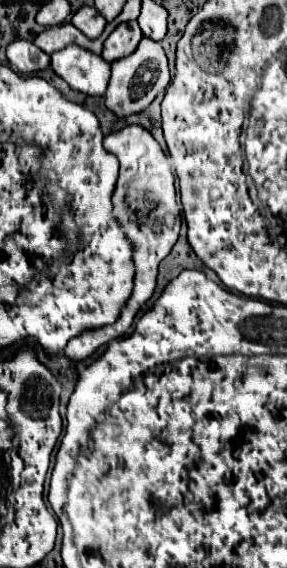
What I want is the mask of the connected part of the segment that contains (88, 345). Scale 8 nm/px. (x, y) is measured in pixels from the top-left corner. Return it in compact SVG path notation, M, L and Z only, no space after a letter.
M127 125L125 129L107 135L103 141L103 147L105 151L113 153L119 161L119 179L117 179L111 201L113 201L115 217L119 225L123 227L127 241L131 241L131 247L133 247L135 277L133 277L131 297L123 305L113 325L103 325L99 329L83 331L79 337L73 337L67 343L65 355L73 361L87 359L97 347L109 343L111 339L123 337L131 331L135 313L155 291L157 267L169 255L181 227L177 193L175 193L175 175L171 171L167 155L159 147L159 143L153 139L153 135L139 125Z

